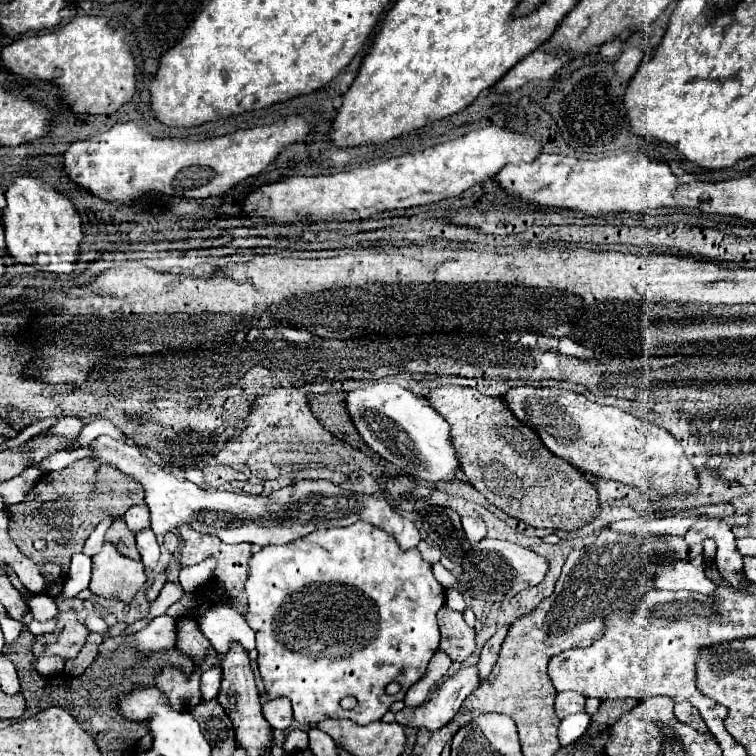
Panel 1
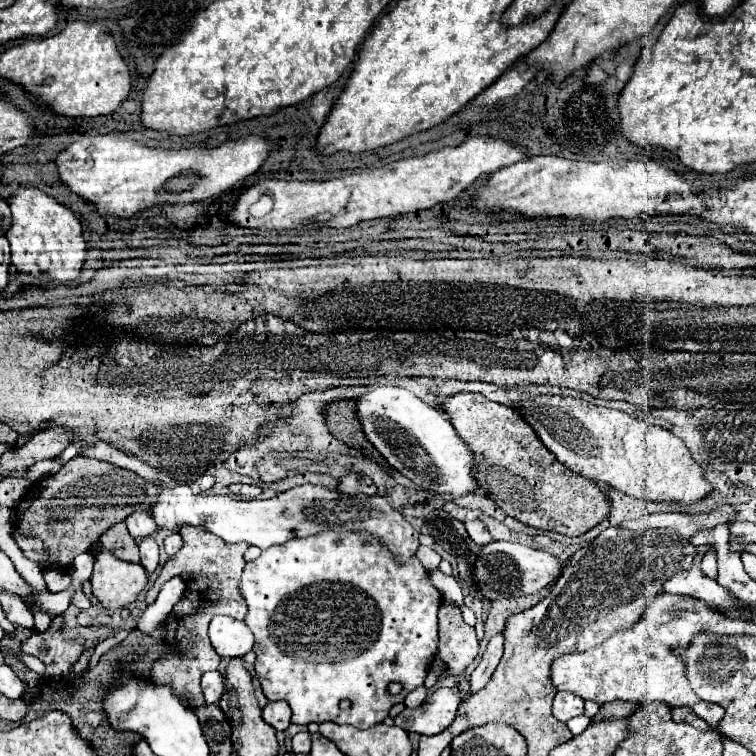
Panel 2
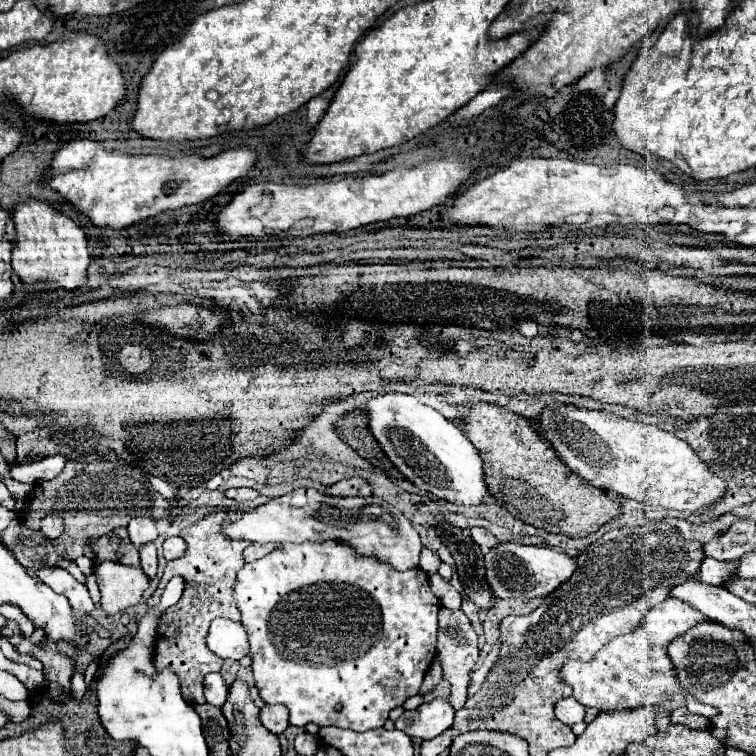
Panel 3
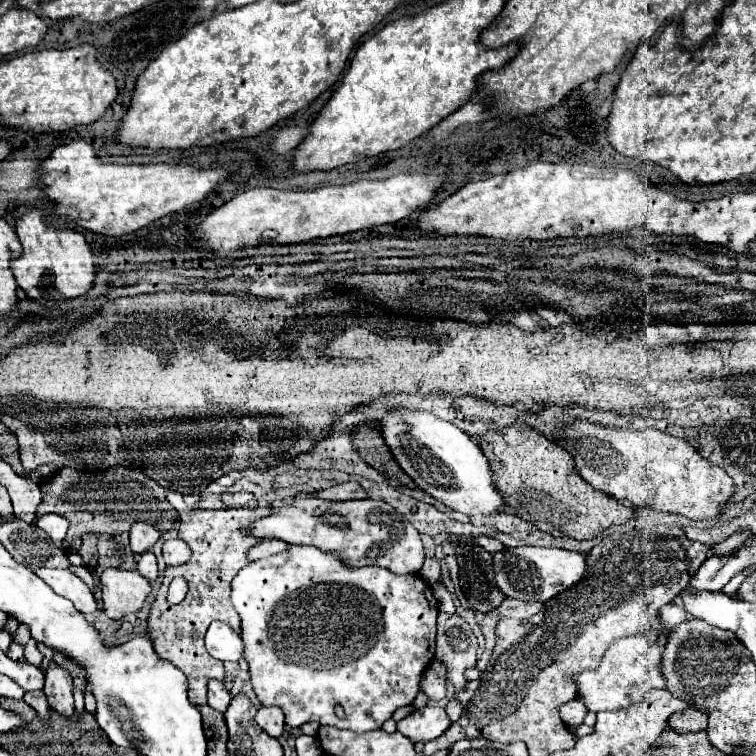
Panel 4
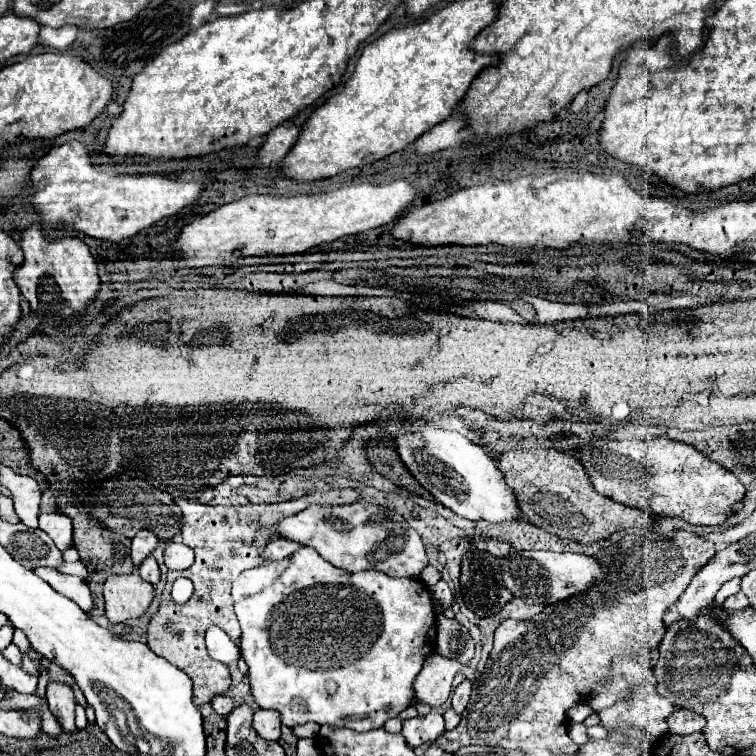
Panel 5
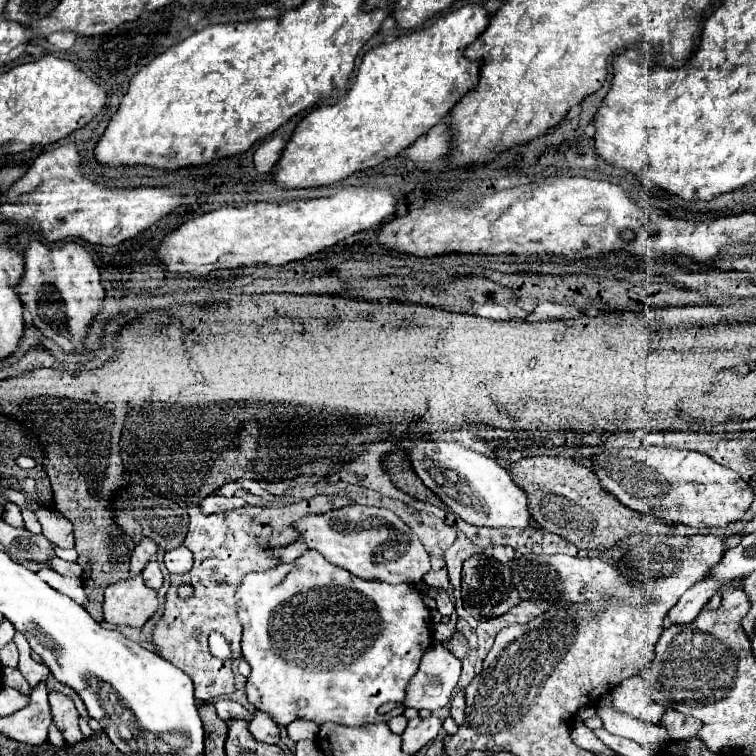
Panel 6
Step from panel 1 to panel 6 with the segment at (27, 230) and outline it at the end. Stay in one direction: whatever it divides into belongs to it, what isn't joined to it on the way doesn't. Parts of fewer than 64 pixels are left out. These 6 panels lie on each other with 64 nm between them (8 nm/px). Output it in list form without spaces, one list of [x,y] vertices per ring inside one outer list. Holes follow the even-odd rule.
[[[32,240],[24,250],[24,260],[24,276],[18,284],[18,296],[30,308],[34,324],[66,352],[82,348],[86,328],[100,312],[100,302],[104,298],[100,272],[92,256],[76,242],[48,246],[40,240]]]

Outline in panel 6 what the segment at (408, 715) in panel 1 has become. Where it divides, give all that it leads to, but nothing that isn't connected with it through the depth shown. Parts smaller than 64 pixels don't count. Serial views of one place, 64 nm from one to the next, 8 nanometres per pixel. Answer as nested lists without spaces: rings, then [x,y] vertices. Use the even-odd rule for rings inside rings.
[[[436,716],[428,718],[414,718],[408,722],[404,734],[402,734],[402,748],[408,754],[416,754],[422,746],[432,742],[442,728],[442,720]]]

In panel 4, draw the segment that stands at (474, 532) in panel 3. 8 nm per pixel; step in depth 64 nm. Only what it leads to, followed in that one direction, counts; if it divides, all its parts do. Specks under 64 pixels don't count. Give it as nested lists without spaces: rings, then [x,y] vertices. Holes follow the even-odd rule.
[[[484,534],[474,536],[474,540],[476,540],[476,544],[480,544],[480,546],[482,546],[484,550],[488,550],[488,552],[498,552],[498,550],[504,548],[504,544],[502,544],[500,540],[490,538],[490,536],[484,536]]]

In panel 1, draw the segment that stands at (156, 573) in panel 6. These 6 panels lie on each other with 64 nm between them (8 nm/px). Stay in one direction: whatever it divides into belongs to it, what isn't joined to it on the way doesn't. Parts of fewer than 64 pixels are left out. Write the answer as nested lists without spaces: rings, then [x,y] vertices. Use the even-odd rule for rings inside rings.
[[[144,528],[144,532],[136,534],[136,544],[138,544],[138,552],[142,556],[142,562],[146,568],[154,568],[160,556],[160,548],[156,542],[156,536],[152,534],[150,528]]]

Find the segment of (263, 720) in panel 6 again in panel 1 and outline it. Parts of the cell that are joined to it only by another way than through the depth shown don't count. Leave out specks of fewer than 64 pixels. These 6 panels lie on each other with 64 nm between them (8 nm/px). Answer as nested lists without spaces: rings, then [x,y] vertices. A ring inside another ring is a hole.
[[[276,698],[276,700],[266,702],[262,706],[262,712],[264,712],[264,718],[268,720],[268,724],[278,730],[286,730],[294,720],[292,718],[292,704],[288,698]]]

